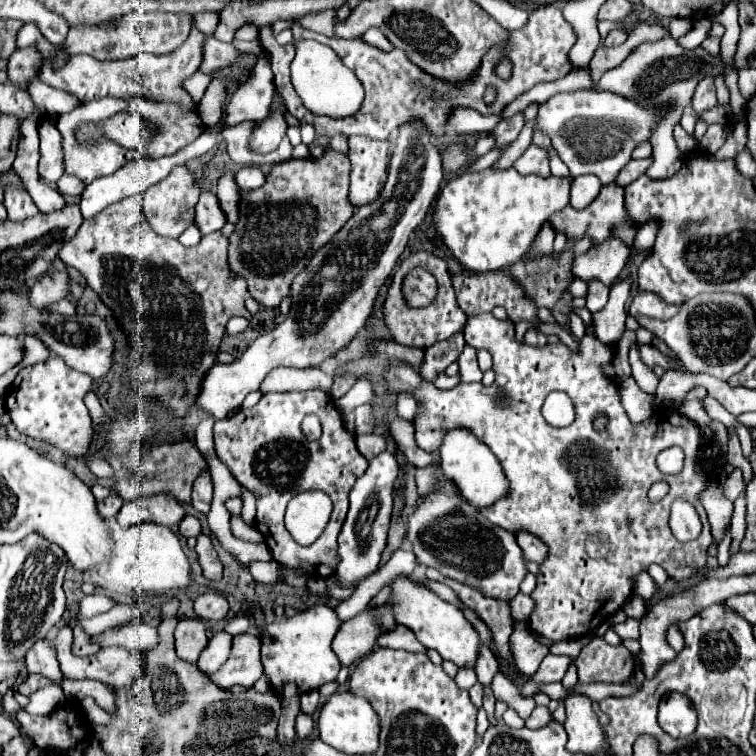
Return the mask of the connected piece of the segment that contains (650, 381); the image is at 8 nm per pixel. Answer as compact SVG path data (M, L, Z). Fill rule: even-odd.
M636 341L630 345L628 355L630 355L630 365L632 365L632 377L636 379L638 387L640 387L644 393L648 393L650 397L654 397L654 395L656 395L656 387L658 387L658 377L654 375L652 369L648 369L648 367L642 363Z

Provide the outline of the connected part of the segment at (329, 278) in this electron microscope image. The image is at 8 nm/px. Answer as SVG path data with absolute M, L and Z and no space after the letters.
M420 123L400 127L388 181L380 199L358 207L346 225L322 245L306 269L292 283L290 317L276 329L258 337L240 359L224 365L216 363L202 379L202 391L194 403L216 419L226 419L240 409L244 397L260 389L260 383L274 367L318 367L338 349L348 345L372 315L374 301L408 245L410 233L422 223L442 185L442 159L436 137L428 135Z

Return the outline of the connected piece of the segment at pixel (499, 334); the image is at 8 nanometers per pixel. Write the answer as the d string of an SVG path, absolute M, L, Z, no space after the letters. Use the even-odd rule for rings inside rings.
M491 312L469 316L463 334L466 344L477 350L484 348L492 353L495 373L492 387L484 387L482 383L468 383L468 385L456 385L450 391L438 391L432 383L422 379L406 363L394 363L386 373L386 381L390 391L394 393L408 391L416 397L416 401L422 403L422 411L414 421L418 447L422 447L424 451L438 451L446 429L466 427L482 443L486 443L490 451L496 455L496 459L500 461L504 475L510 483L508 493L506 497L498 499L498 503L486 509L480 509L480 513L486 519L490 519L494 525L512 533L518 529L528 529L548 547L548 555L540 563L538 585L530 595L534 599L534 611L528 617L530 629L538 635L550 637L552 641L594 633L594 629L610 615L614 615L622 607L622 603L632 595L634 575L644 571L650 563L662 565L666 573L678 583L690 583L694 577L698 577L706 563L706 549L712 541L706 511L698 501L698 493L702 493L710 485L710 475L706 471L708 463L702 463L696 459L696 451L708 443L708 441L702 441L698 427L692 425L692 421L688 421L684 415L674 411L668 411L666 417L652 415L646 423L632 425L626 411L622 409L618 387L610 377L602 373L600 359L598 357L594 359L594 355L604 355L604 347L612 347L612 345L598 341L594 335L584 335L580 339L580 353L572 353L564 343L530 347L526 343L516 341L512 321L497 319ZM550 391L564 391L572 399L574 411L576 411L576 419L572 425L558 429L544 421L540 409ZM598 413L608 415L608 427L604 433L598 433L592 425ZM672 445L678 445L684 449L684 467L676 475L666 475L656 467L656 457L662 449ZM608 471L614 471L612 487L608 485L608 477L612 475ZM664 479L672 487L672 499L662 499L660 503L650 505L648 501L650 485ZM678 497L690 501L696 513L700 515L702 539L698 537L694 541L684 543L672 535L668 517L670 517L670 505Z

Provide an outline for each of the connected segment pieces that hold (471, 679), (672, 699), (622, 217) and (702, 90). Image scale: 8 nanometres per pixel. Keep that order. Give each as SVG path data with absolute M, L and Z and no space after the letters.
M464 667L464 669L460 669L460 671L456 673L454 681L458 683L460 689L470 689L478 679L476 679L476 673L470 671L470 667Z
M670 693L660 703L660 727L672 737L686 737L696 729L696 711L686 695Z
M608 183L602 187L600 195L584 209L584 211L576 211L570 205L564 207L562 211L556 211L554 215L550 215L550 219L546 221L556 233L564 233L568 239L580 239L580 237L590 237L594 245L604 243L608 237L618 237L620 241L624 241L630 249L638 231L638 225L630 219L626 205L624 205L624 187L616 185L616 183Z
M706 75L706 79L702 79L694 91L692 97L692 107L696 113L702 113L710 107L716 105L716 87L714 87L714 77Z

